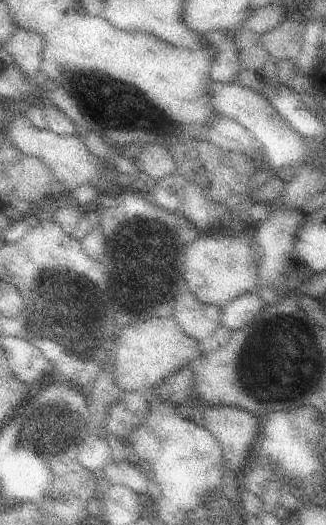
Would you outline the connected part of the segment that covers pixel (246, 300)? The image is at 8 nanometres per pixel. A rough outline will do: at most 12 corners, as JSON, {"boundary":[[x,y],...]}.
{"boundary":[[256,293],[232,297],[220,311],[220,323],[232,333],[264,309]]}

